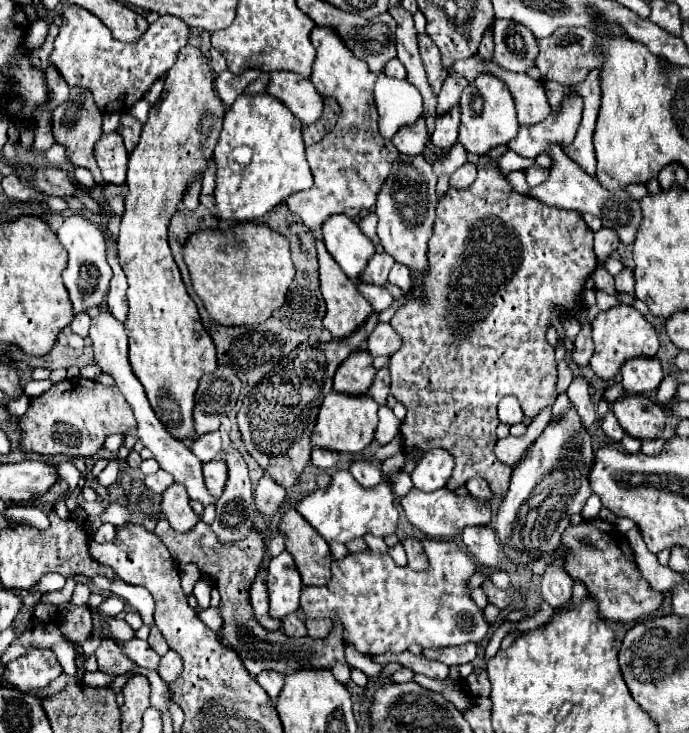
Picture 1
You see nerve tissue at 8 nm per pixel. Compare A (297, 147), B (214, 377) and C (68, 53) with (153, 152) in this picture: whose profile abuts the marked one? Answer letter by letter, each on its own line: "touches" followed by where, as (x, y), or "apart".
A: touches (219, 134)
B: touches (194, 401)
C: touches (176, 58)

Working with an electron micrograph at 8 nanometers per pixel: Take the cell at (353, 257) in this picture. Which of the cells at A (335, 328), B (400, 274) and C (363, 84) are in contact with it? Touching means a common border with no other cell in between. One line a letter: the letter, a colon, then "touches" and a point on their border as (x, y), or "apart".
A: touches (335, 260)
B: apart
C: touches (332, 215)

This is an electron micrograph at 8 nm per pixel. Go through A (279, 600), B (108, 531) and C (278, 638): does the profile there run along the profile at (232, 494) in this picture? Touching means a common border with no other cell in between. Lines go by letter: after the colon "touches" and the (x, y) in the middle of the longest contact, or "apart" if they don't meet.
A: apart
B: apart
C: touches (224, 543)

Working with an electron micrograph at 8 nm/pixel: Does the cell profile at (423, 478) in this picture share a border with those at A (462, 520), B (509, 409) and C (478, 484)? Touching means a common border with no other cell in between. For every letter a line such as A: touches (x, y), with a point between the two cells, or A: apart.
A: touches (427, 491)
B: apart
C: apart

